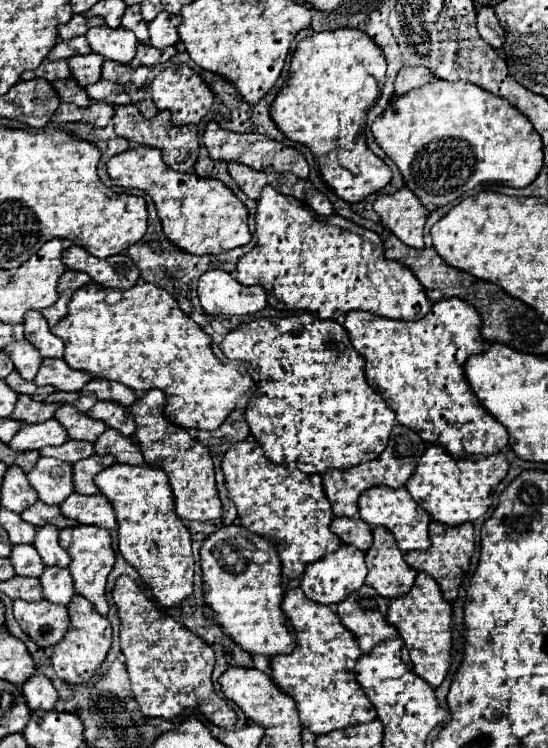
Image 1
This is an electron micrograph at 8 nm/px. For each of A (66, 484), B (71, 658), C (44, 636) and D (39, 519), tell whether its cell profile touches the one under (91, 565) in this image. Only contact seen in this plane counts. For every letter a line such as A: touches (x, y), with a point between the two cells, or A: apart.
A: apart
B: touches (91, 603)
C: apart
D: touches (68, 526)

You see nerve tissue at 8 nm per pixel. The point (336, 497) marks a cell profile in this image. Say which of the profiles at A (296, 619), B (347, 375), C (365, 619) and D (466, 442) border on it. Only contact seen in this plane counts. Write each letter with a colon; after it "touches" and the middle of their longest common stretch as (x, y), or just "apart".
A: apart
B: touches (365, 461)
C: apart
D: touches (414, 431)

